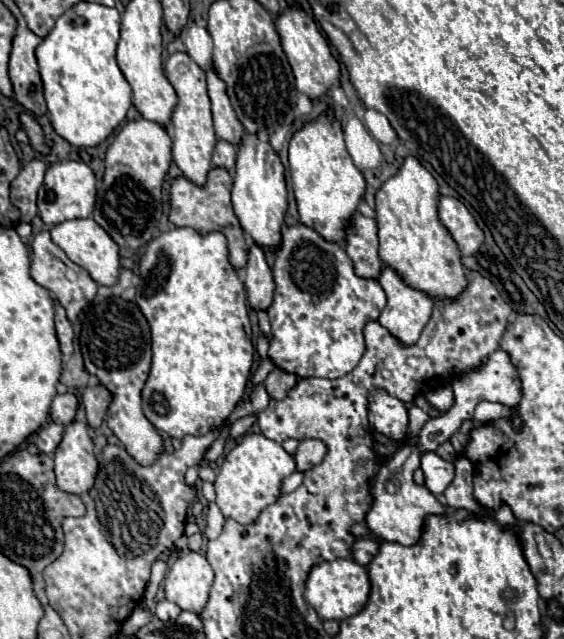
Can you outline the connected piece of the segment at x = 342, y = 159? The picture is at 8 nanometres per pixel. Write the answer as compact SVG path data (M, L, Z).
M326 112L316 122L310 122L300 132L296 132L290 140L288 158L300 222L316 230L324 240L344 248L348 238L346 230L350 218L358 210L360 200L364 198L366 180L346 150L344 134L334 114Z

